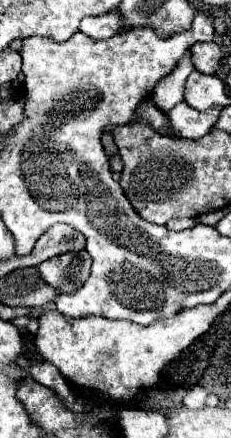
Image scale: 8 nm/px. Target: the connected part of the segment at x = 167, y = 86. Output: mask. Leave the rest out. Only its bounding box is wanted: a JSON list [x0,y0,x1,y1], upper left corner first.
[153,53,193,111]

